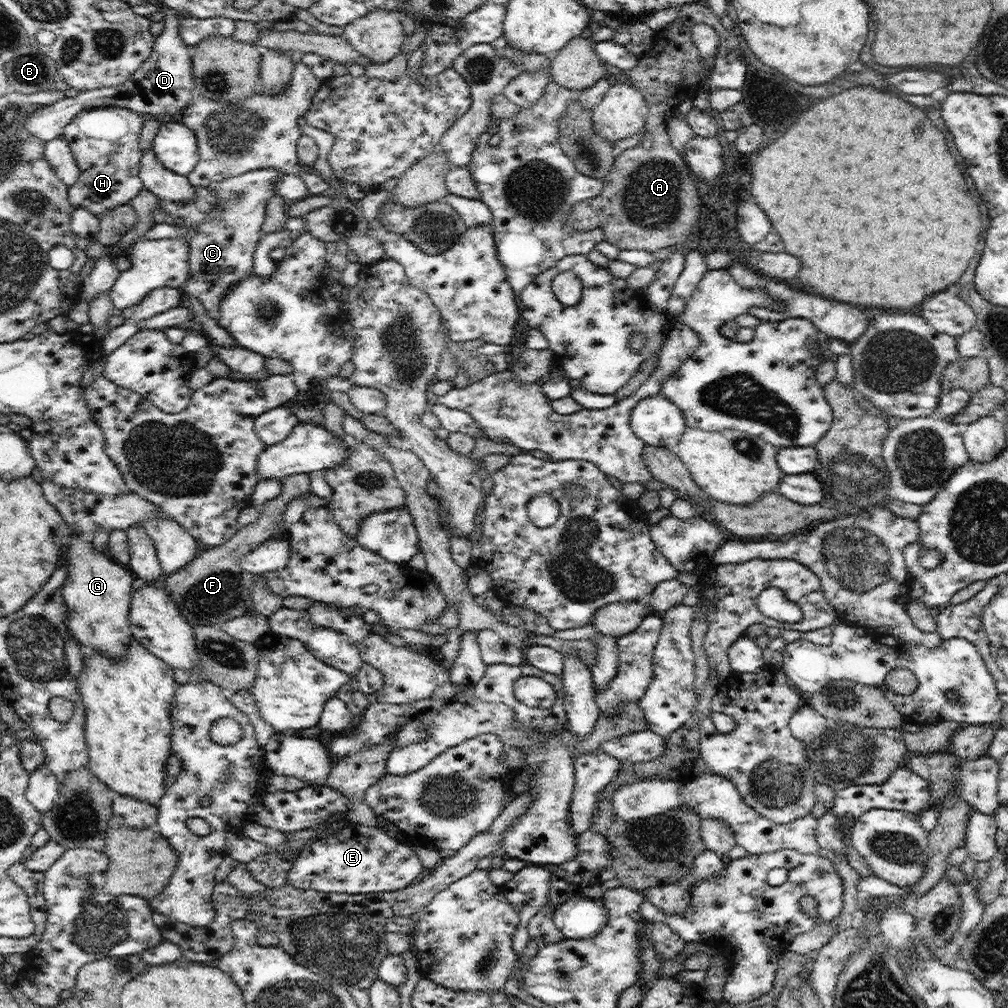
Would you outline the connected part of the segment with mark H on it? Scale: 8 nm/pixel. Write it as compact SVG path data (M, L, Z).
M104 106L83 110L61 133L66 139L80 169L79 179L67 189L68 200L74 208L82 207L92 214L104 214L116 206L128 205L145 188L139 177L143 150L139 142L143 115L120 106Z

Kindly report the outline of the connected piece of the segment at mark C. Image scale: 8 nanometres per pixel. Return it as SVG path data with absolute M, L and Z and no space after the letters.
M258 169L225 178L210 186L217 196L219 215L202 221L189 244L189 275L182 289L185 296L194 296L205 306L208 316L217 320L225 292L253 272L253 254L262 237L265 205L275 195L275 184L285 172Z

